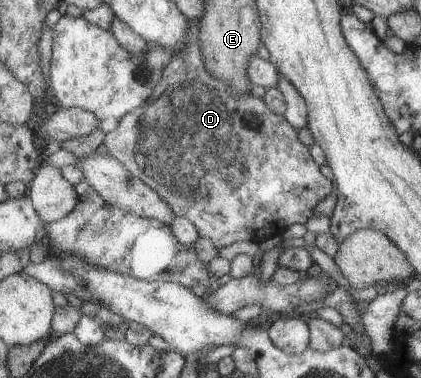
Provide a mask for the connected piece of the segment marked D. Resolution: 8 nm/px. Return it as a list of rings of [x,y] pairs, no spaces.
[[[189,20],[189,34],[187,34],[189,44],[165,66],[162,72],[163,76],[159,80],[159,84],[156,84],[155,88],[153,88],[153,94],[149,96],[149,100],[146,100],[141,106],[134,108],[131,112],[125,114],[123,118],[120,118],[119,126],[115,130],[106,133],[107,136],[102,145],[107,148],[108,154],[121,162],[133,176],[137,176],[138,179],[143,180],[145,184],[157,191],[158,195],[165,199],[165,202],[173,209],[177,217],[189,219],[197,227],[199,236],[211,239],[218,249],[229,246],[234,242],[241,242],[241,240],[251,240],[264,245],[279,239],[289,226],[297,223],[305,224],[314,215],[315,206],[323,198],[331,195],[333,184],[331,180],[321,173],[320,166],[309,153],[310,147],[299,140],[299,137],[297,137],[298,131],[287,122],[284,115],[273,113],[265,105],[264,98],[256,97],[247,92],[237,94],[237,92],[233,92],[233,88],[225,80],[219,80],[217,76],[209,74],[202,58],[199,31],[200,21]]]

